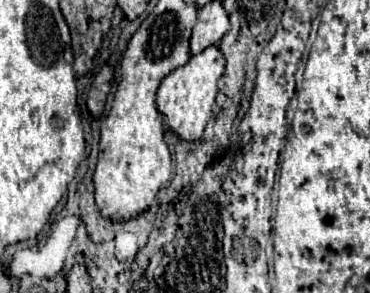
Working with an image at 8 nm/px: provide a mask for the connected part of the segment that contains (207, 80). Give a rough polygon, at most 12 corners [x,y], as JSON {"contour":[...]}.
{"contour":[[210,45],[166,75],[158,111],[186,141],[200,139],[224,73]]}

